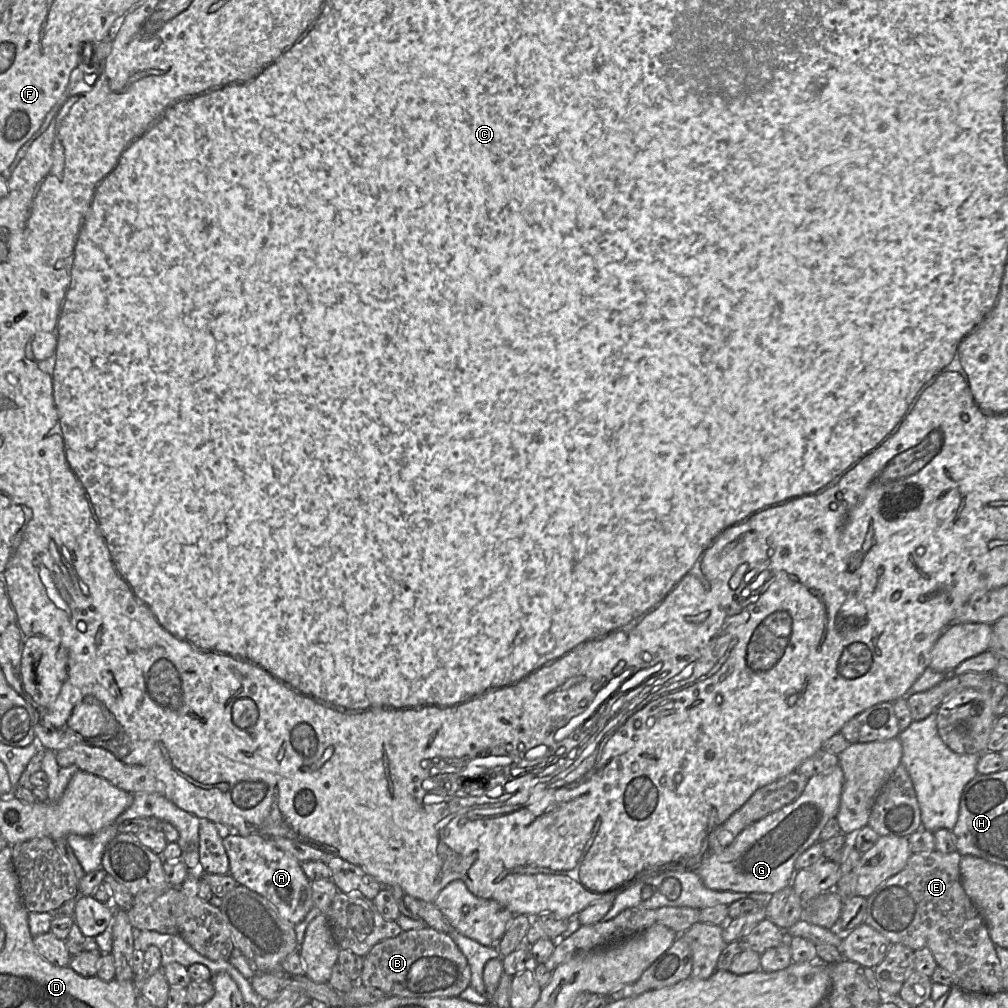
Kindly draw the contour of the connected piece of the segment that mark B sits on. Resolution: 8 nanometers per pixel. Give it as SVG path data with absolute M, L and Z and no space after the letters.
M431 927L403 931L396 937L377 943L364 957L363 969L358 981L366 987L375 987L387 997L458 997L471 983L471 969L464 954L446 933Z

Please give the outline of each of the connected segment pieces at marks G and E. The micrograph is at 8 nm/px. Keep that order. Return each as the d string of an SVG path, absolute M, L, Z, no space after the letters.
M840 765L812 776L795 801L745 828L733 844L720 853L708 854L694 871L707 888L717 891L774 894L791 885L796 859L819 841L822 829L836 816L843 784Z
M935 849L929 853L912 854L899 873L879 885L867 898L863 923L878 931L892 944L902 944L913 951L928 948L937 965L950 974L950 986L971 993L996 994L1003 990L1003 970L983 917L961 885L961 858L957 850L947 854Z

